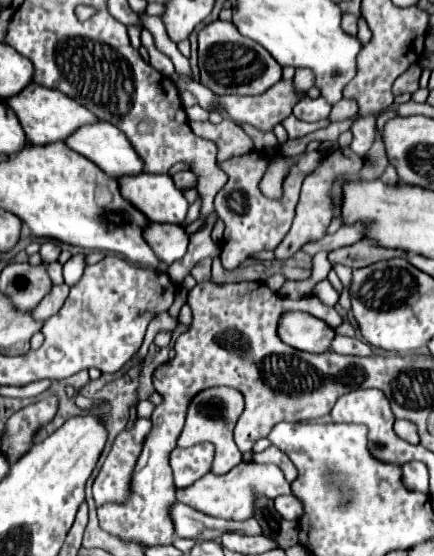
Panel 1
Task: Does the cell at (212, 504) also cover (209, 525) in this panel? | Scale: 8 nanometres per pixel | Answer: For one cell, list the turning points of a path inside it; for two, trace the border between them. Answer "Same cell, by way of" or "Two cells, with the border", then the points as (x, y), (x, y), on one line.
Two cells, with the border (177, 501), (183, 502), (204, 514), (224, 518), (224, 520), (242, 521), (253, 517)

